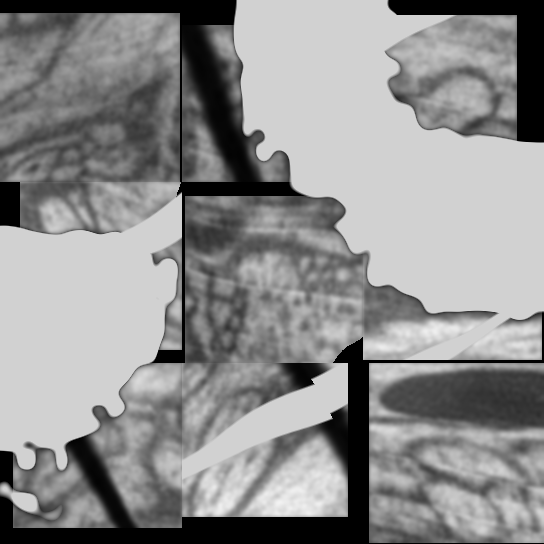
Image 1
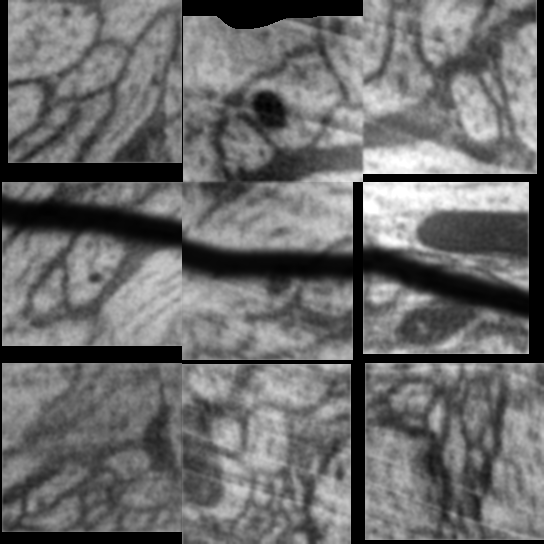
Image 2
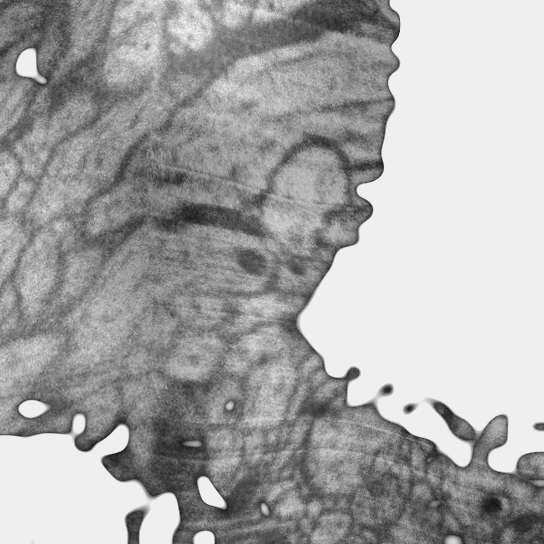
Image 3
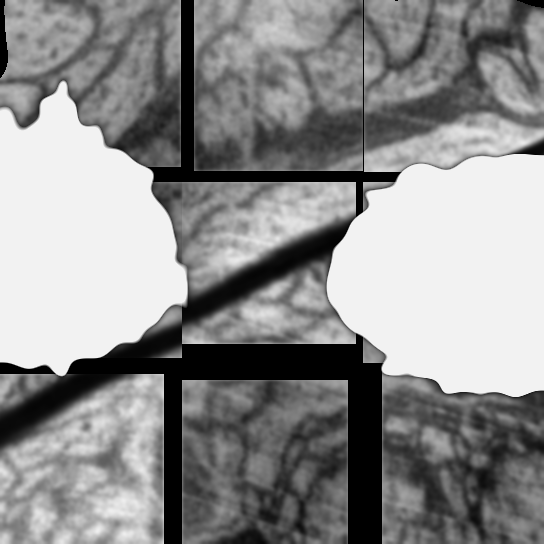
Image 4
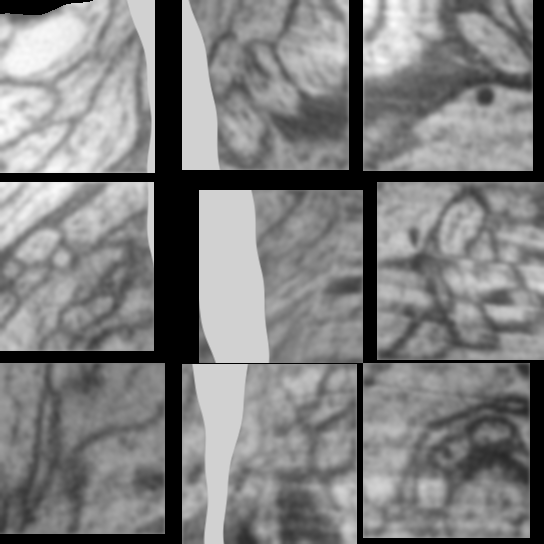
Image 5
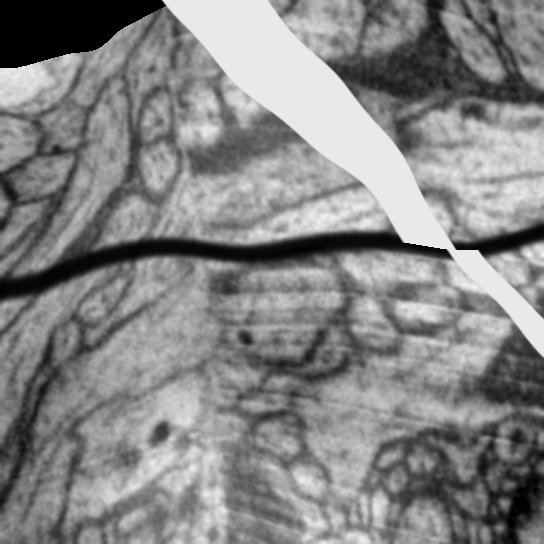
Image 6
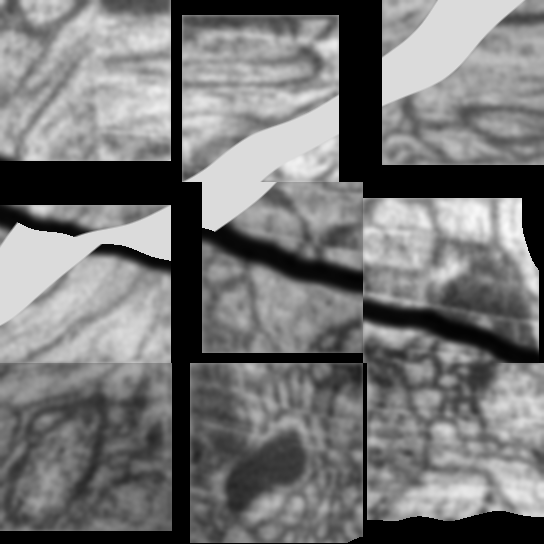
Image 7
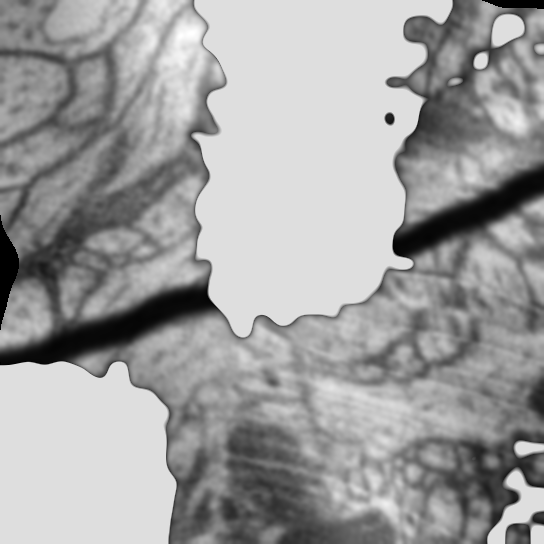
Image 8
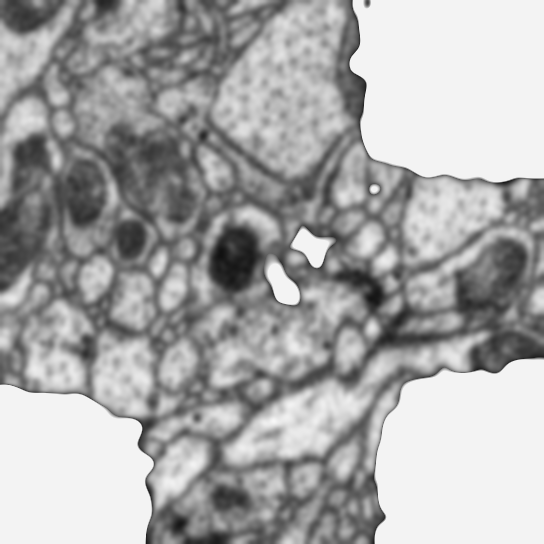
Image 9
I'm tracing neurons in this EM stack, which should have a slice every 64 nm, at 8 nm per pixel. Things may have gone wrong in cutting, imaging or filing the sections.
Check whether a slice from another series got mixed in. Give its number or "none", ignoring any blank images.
9

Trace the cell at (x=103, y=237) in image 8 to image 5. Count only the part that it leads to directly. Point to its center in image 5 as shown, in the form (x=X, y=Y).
(x=34, y=250)

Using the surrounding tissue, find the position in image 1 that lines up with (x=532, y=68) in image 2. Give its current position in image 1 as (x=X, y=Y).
(x=115, y=187)

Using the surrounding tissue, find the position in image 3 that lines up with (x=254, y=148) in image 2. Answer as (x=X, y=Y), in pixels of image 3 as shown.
(x=201, y=34)

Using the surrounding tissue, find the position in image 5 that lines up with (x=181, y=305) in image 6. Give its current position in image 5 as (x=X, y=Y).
(x=290, y=315)

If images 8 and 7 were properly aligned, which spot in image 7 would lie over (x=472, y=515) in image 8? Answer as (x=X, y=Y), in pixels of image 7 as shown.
(x=386, y=384)

